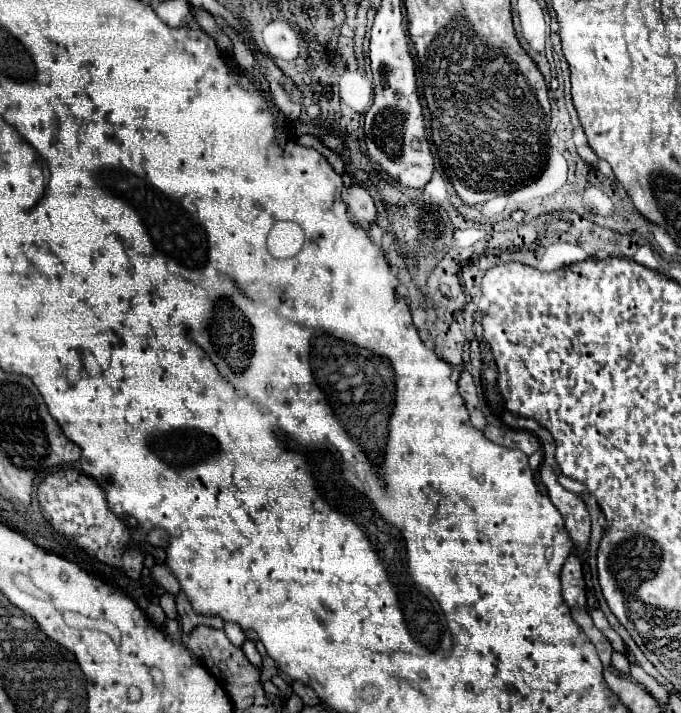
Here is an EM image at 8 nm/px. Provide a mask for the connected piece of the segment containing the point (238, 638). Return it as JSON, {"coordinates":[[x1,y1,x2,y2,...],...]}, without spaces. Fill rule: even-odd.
{"coordinates":[[225,622,223,630,225,630,225,636,227,636,235,646,241,646,241,644,245,642,245,634,243,634,243,630,241,630,237,624,233,624,233,622]]}

